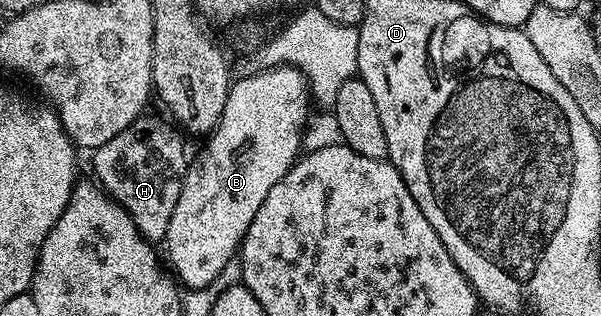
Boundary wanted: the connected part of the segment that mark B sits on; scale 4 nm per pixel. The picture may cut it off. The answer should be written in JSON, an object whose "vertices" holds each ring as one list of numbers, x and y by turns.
{"vertices":[[275,66,232,81,225,100,225,112,221,112,217,128,206,135,204,142,207,143,200,148,199,155,190,159,181,196,177,196,177,205,169,219,169,232,165,239,167,258,171,261,174,277,184,287,187,285,188,291,194,292,213,284,221,268,238,255,245,232,249,232,249,224,253,224,253,216,257,216,257,208,261,208,265,196,269,196,269,188,273,188,273,184,277,184,277,180,281,180,281,176,285,176,296,158,300,157,303,126,309,117,307,102,307,77,293,66]]}

